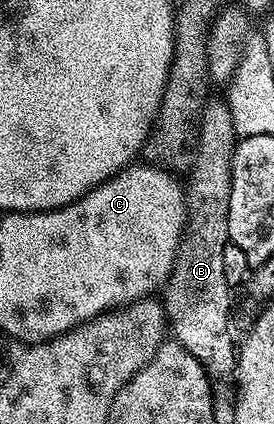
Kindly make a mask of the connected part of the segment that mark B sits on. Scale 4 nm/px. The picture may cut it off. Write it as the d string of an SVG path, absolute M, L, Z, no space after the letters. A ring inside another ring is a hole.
M209 100L201 115L201 129L198 131L198 147L186 180L187 222L183 238L173 265L173 272L162 293L162 304L171 336L192 353L204 367L211 380L218 381L230 376L237 368L236 341L230 335L230 295L232 289L225 280L224 247L228 237L228 204L231 196L231 161L238 136L232 124L232 113L225 100Z

